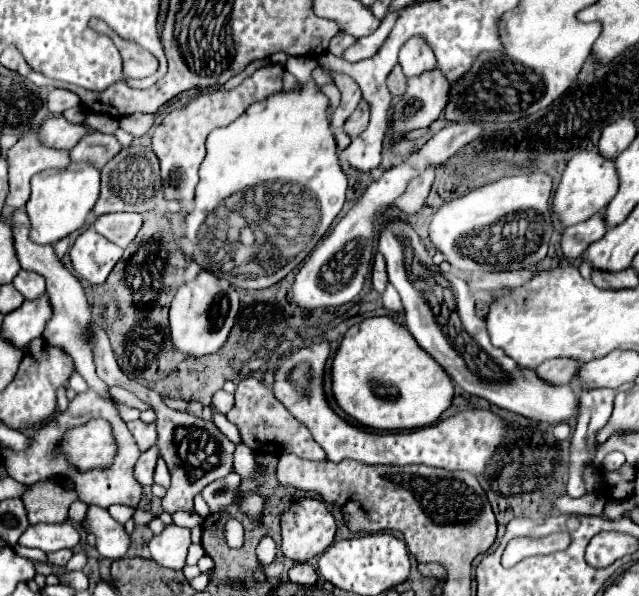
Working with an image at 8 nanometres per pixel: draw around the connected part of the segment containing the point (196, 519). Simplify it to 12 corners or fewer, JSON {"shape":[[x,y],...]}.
{"shape":[[178,511],[172,515],[174,524],[192,529],[204,519],[198,514]]}

